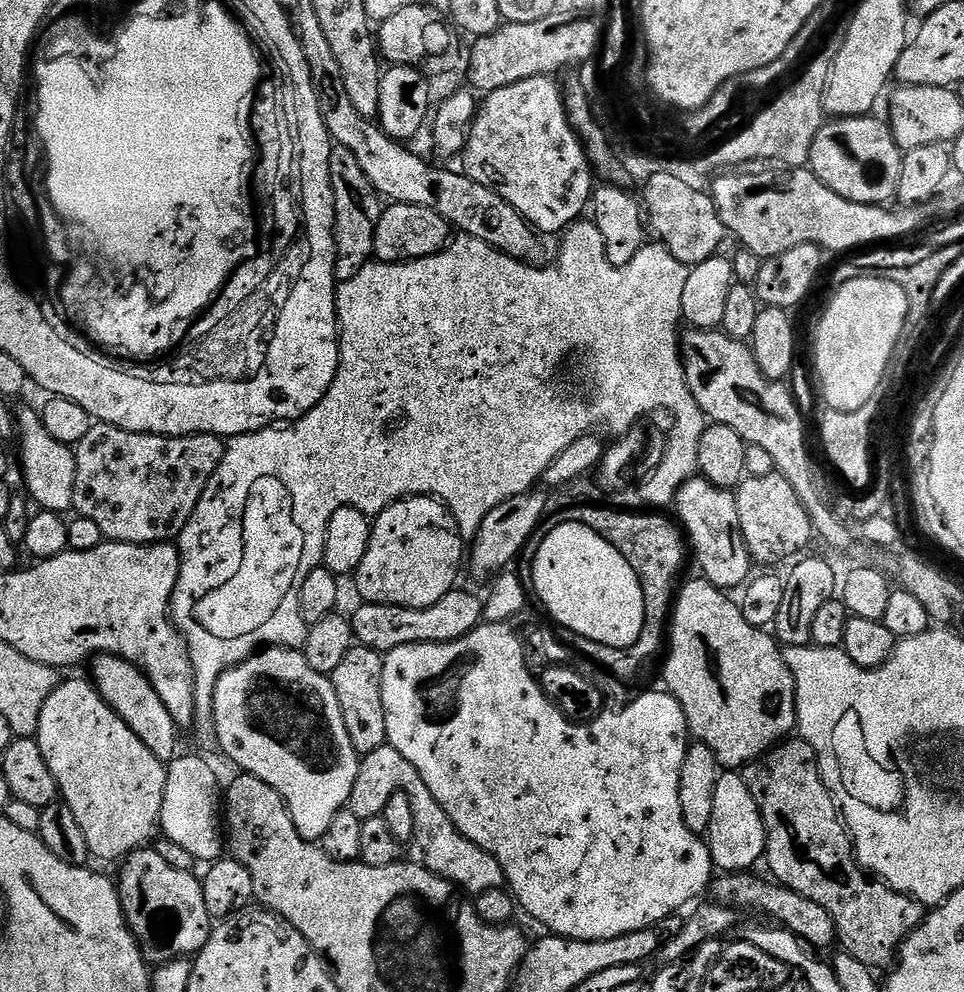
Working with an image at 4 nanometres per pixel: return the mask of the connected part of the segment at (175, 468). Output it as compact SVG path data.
M99 422L93 423L90 434L86 434L86 438L82 438L82 442L78 442L74 446L76 473L74 474L74 502L72 507L79 515L94 518L96 525L102 529L105 541L108 542L117 544L162 544L175 541L179 537L180 531L186 526L186 522L190 522L190 518L198 506L198 498L202 498L202 490L206 490L214 470L218 470L218 466L224 457L225 447L225 441L221 437L202 434L201 432L196 436L152 436L148 432L131 432L130 430L122 430L118 426Z

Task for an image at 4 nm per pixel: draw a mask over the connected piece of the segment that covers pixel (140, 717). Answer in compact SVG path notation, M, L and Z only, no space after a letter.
M100 653L91 659L91 664L91 681L103 700L130 726L130 730L142 738L143 744L156 758L165 764L174 760L179 751L180 730L143 669L112 653Z

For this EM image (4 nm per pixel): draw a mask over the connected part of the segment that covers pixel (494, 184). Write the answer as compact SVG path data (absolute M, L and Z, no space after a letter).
M535 76L534 78L526 78L522 82L514 82L514 86L502 86L502 90L494 90L487 93L483 97L482 103L477 107L476 118L472 122L471 128L468 129L468 140L464 143L462 153L462 172L469 176L474 182L481 183L482 186L488 187L504 199L514 210L521 213L524 218L531 224L537 233L544 232L563 233L569 224L576 223L585 215L586 209L589 207L594 191L594 171L591 161L588 160L587 154L584 152L584 145L580 143L579 136L572 129L572 123L568 120L568 109L564 106L564 93L561 85L556 85L557 81L551 76Z

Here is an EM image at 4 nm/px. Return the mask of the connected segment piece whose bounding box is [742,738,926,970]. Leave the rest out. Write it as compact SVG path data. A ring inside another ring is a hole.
M788 738L776 745L770 752L756 760L751 760L742 769L746 782L746 790L754 794L754 802L758 802L760 813L764 819L766 830L766 846L764 855L766 865L773 872L779 883L790 890L802 894L802 898L810 898L810 902L818 902L830 918L836 923L836 938L839 947L849 952L858 962L873 970L887 969L895 961L900 945L926 915L925 905L903 896L885 884L879 878L873 878L856 862L852 837L840 815L840 809L832 792L824 785L820 769L816 767L816 752L803 738Z

